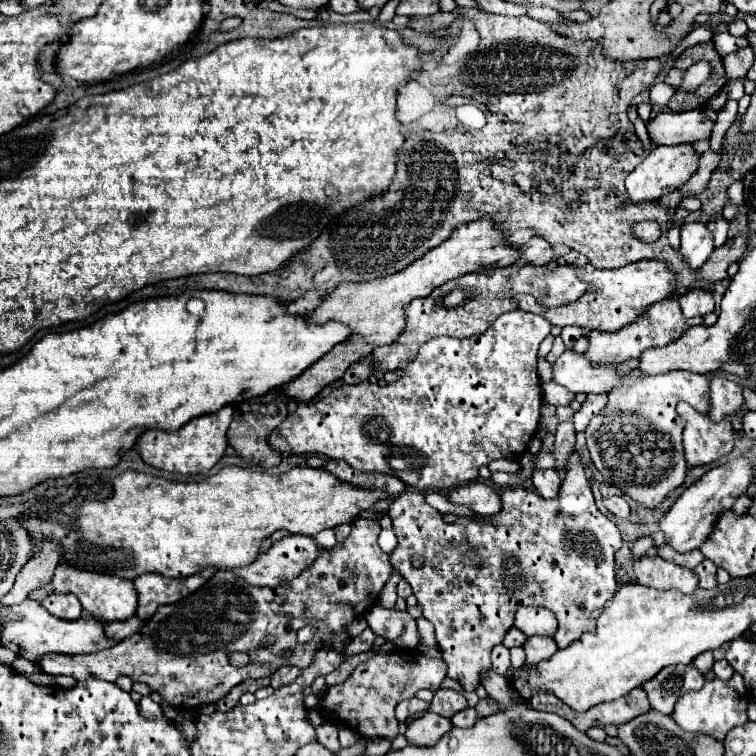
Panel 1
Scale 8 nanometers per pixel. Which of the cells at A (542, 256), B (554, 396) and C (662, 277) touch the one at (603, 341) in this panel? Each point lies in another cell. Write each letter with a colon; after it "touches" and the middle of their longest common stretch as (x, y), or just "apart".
A: apart
B: apart
C: touches (633, 321)

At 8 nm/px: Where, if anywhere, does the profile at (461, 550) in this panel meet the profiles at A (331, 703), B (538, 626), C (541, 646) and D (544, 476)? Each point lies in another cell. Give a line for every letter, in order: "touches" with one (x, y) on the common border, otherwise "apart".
A: touches (446, 665)
B: touches (542, 607)
C: touches (555, 643)
D: touches (550, 498)

